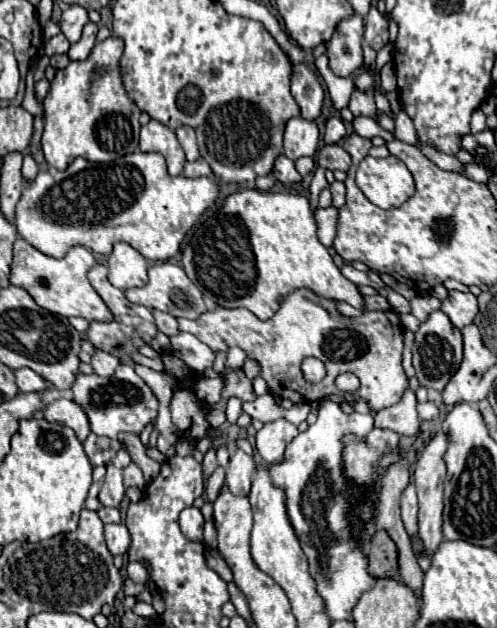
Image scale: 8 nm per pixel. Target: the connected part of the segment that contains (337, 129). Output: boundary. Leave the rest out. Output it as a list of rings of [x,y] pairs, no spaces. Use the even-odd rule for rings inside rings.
[[[331,118],[327,122],[327,128],[325,128],[325,144],[337,144],[341,142],[345,136],[345,126],[343,126],[343,120],[341,118]]]

